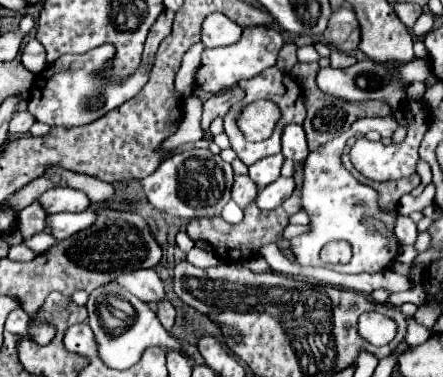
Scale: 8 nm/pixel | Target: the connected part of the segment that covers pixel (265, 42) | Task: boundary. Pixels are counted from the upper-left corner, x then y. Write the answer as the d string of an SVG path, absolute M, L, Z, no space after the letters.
M263 26L263 28L243 30L243 36L241 36L239 42L235 42L227 48L203 50L203 64L197 70L195 82L197 82L199 88L203 88L203 92L209 92L209 94L229 90L239 80L253 78L253 76L261 74L263 70L275 66L275 60L277 60L277 54L279 54L281 46L283 46L283 36L275 28L265 28Z

